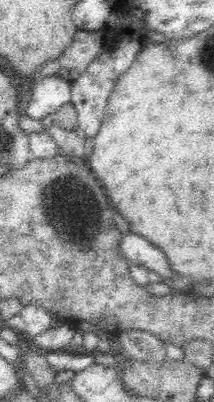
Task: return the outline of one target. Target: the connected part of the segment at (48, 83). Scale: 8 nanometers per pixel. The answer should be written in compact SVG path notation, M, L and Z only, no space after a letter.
M57 74L39 76L33 85L32 97L25 114L40 121L48 114L54 114L58 108L70 102L72 82Z

